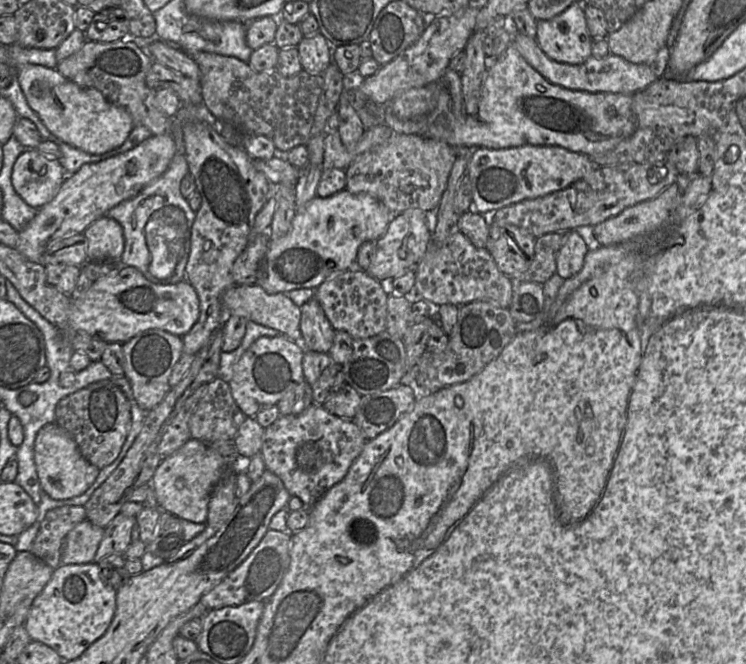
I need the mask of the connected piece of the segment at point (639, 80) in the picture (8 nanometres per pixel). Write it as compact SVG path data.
M512 32L512 44L526 62L552 84L570 90L585 91L589 93L605 92L633 95L634 93L645 89L661 76L664 76L668 71L670 59L670 48L666 44L659 51L657 58L652 64L634 64L622 57L610 53L604 58L596 58L591 55L584 63L571 65L550 59L542 51L535 38L525 36L519 32Z

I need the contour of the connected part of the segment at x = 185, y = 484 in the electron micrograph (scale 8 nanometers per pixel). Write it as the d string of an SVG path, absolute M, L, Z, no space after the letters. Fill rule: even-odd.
M190 438L172 455L161 460L151 481L159 507L180 519L207 523L208 504L215 485L225 473L225 459L215 449Z

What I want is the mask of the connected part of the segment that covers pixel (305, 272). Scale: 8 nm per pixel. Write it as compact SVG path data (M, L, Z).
M344 189L325 198L315 196L297 210L291 229L285 236L269 241L256 284L268 294L287 293L302 288L315 290L334 273L350 269L357 260L359 246L365 241L377 241L385 233L392 217L393 213L381 201L367 193L352 193Z

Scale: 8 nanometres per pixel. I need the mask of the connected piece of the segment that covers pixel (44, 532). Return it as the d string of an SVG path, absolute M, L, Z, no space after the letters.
M64 505L49 510L43 519L30 552L53 569L61 562L64 540L69 531L87 519L84 506Z

